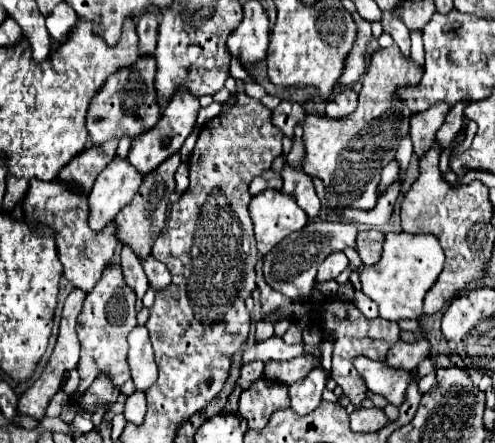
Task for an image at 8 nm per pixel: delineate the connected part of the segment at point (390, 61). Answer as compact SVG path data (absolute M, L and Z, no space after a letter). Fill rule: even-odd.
M391 45L387 49L379 49L373 53L369 69L363 75L363 89L359 93L359 107L353 115L347 119L327 119L317 115L307 115L301 123L303 127L303 147L305 147L305 159L303 159L303 171L311 177L317 177L325 185L325 197L327 203L321 205L321 215L335 215L337 209L373 209L379 199L379 183L381 183L381 169L395 159L397 147L401 139L409 133L409 117L411 111L403 107L401 99L397 99L399 87L407 85L419 85L421 83L423 69L417 67L411 59L403 59L399 55L397 47Z

